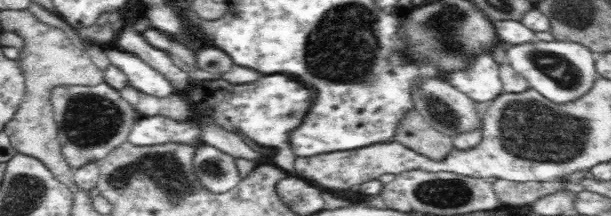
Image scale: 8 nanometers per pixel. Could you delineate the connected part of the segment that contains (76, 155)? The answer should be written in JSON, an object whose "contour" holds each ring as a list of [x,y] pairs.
{"contour":[[[108,83],[92,86],[54,87],[51,92],[53,115],[58,126],[57,139],[61,152],[73,170],[88,163],[101,161],[113,148],[128,141],[128,135],[138,118],[131,104]]]}

